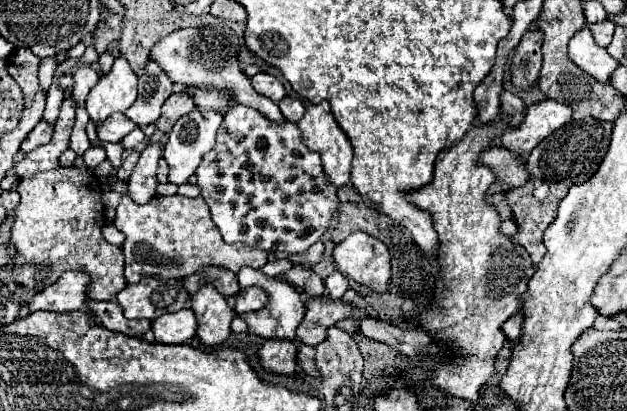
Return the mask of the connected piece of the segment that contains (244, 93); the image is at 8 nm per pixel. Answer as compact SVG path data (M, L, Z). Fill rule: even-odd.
M200 26L200 28L184 28L184 30L176 30L176 32L174 32L174 34L170 34L170 36L166 36L166 38L162 38L162 40L160 40L160 42L156 42L156 46L152 46L152 48L150 48L150 54L148 54L148 58L150 58L150 60L152 60L152 62L156 62L156 64L160 64L160 68L162 68L162 70L164 70L164 72L166 72L166 74L168 74L168 78L170 78L170 80L172 80L172 82L176 82L176 84L182 84L182 86L184 86L184 92L186 92L186 94L188 94L188 96L192 96L192 98L194 98L194 104L196 104L196 108L198 108L198 110L218 110L218 112L222 112L222 114L226 114L226 110L228 110L228 108L230 108L230 106L234 106L234 104L236 104L236 102L238 102L238 104L244 104L244 106L250 106L250 108L254 108L254 110L258 110L258 112L260 112L260 114L262 114L262 116L266 116L266 118L268 118L268 120L272 120L272 122L276 122L276 124L282 124L282 122L284 122L284 120L286 120L286 118L284 118L284 116L282 116L282 112L280 112L280 108L278 108L278 102L280 102L280 100L282 100L282 98L284 98L284 96L286 96L286 92L284 92L284 86L282 86L282 84L280 84L280 82L278 82L278 78L276 78L276 76L270 76L270 74L266 74L266 72L258 72L258 74L256 74L256 76L252 76L252 86L250 86L250 78L248 78L248 76L246 76L246 74L242 74L242 72L240 72L240 68L238 68L238 64L240 64L240 62L238 62L238 52L240 52L240 44L238 44L238 38L236 38L236 34L234 34L234 30L232 30L232 28L228 28L228 26ZM204 86L218 86L218 88L228 88L228 90L230 90L230 94L232 94L232 98L234 98L234 100L236 100L236 102L234 102L234 100L232 100L232 98L230 98L230 94L228 94L228 92L226 92L226 90L216 90L216 88L204 88Z

